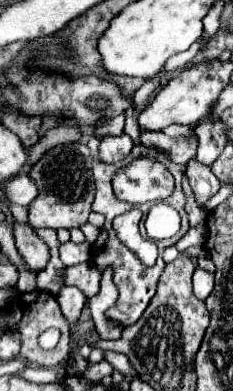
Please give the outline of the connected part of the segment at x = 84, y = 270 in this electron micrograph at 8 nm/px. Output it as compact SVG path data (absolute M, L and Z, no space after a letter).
M93 261L65 269L65 285L75 285L88 299L99 293L101 278L101 269L97 269Z

